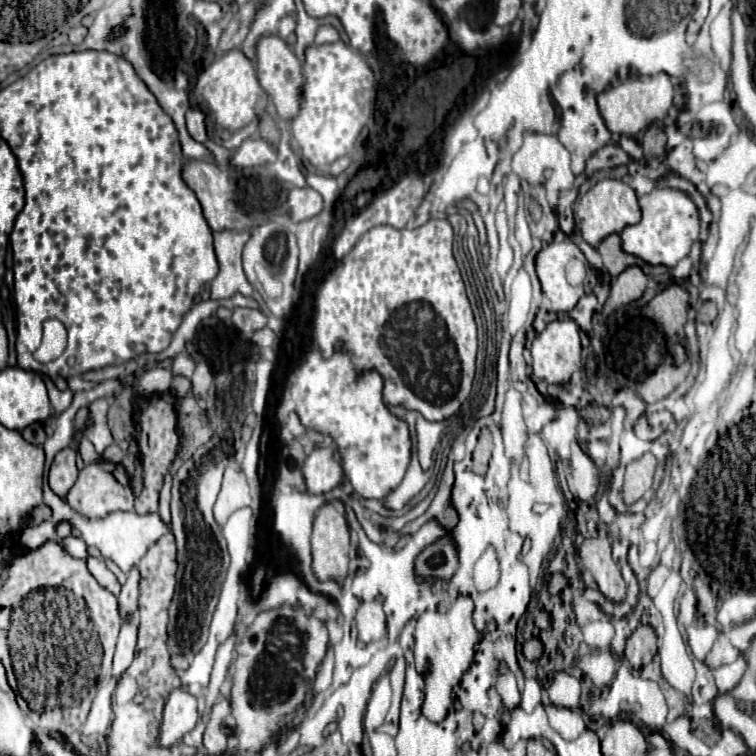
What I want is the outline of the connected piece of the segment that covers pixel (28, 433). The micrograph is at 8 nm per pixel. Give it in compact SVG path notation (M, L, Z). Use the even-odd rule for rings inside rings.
M48 418L46 422L34 422L34 426L26 426L26 430L22 430L24 440L28 440L34 446L42 446L46 442L46 426L50 426L52 418Z

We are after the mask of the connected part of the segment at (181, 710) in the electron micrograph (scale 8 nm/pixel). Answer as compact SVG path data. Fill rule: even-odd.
M184 688L172 690L164 706L164 720L160 726L158 744L164 748L178 744L184 738L184 734L188 734L196 726L198 718L200 714L196 696L192 696Z

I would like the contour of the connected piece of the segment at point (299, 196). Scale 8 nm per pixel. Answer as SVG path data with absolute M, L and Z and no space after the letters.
M292 188L288 192L288 214L294 222L318 216L324 210L324 198L312 188Z

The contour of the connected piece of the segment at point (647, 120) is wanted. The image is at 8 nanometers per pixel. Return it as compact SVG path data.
M660 72L654 76L642 76L634 82L622 82L618 86L610 86L602 94L598 94L598 108L610 132L616 132L620 136L636 136L644 132L650 124L666 120L674 104L674 94L676 94L676 84L672 76Z

